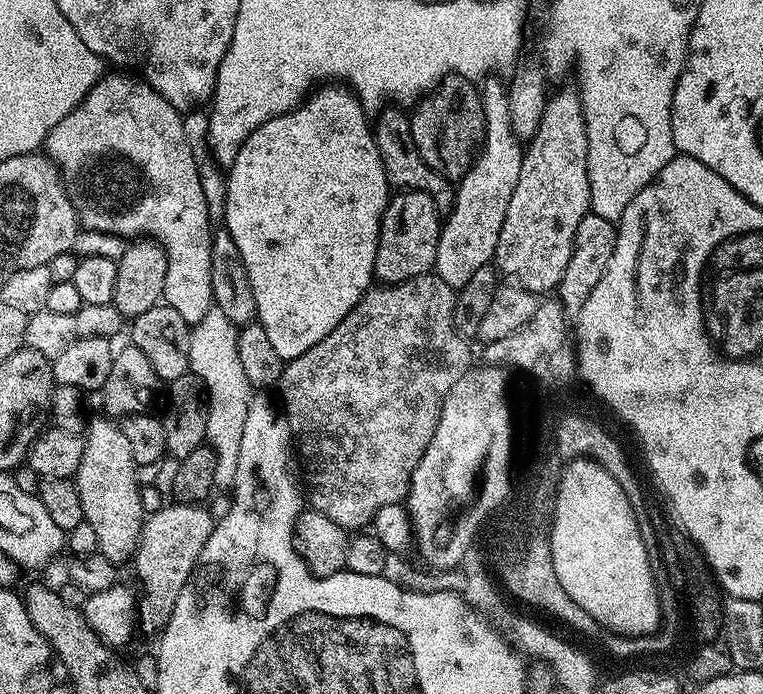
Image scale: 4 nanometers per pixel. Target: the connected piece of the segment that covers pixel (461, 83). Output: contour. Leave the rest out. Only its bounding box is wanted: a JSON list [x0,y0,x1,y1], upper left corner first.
[410,76,484,182]

